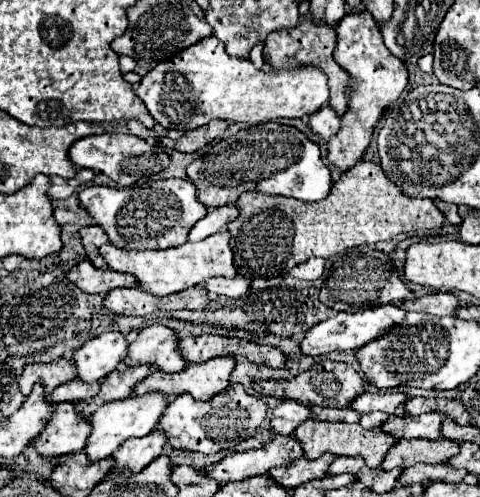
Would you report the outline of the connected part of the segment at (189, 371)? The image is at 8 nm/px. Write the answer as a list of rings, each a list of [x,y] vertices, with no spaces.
[[[216,357],[206,363],[190,363],[180,373],[154,371],[136,385],[136,395],[160,391],[166,395],[190,393],[194,399],[206,401],[230,385],[230,375],[236,367],[234,357]]]

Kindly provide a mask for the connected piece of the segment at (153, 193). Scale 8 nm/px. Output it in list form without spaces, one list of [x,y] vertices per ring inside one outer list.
[[[164,179],[164,181],[158,181],[158,187],[146,185],[146,187],[116,189],[116,187],[92,185],[92,187],[86,187],[80,191],[80,203],[90,213],[94,223],[100,225],[108,233],[112,245],[116,245],[120,249],[138,249],[138,251],[170,249],[170,247],[178,247],[178,245],[186,243],[190,229],[208,213],[208,207],[198,201],[196,187],[188,179]]]

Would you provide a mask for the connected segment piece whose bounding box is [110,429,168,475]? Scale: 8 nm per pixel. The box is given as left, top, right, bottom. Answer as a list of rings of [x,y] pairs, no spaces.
[[[156,429],[144,437],[124,441],[124,445],[120,445],[120,449],[116,449],[116,453],[112,453],[116,465],[110,471],[110,475],[114,475],[114,473],[130,475],[130,473],[142,471],[146,465],[152,463],[152,459],[156,459],[162,453],[162,447],[166,445],[166,441],[168,441],[168,437],[160,429]]]

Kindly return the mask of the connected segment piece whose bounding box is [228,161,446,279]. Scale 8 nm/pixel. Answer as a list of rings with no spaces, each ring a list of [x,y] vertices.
[[[358,161],[352,169],[344,171],[342,177],[332,185],[332,193],[320,203],[304,203],[298,199],[288,199],[280,195],[266,195],[260,191],[248,191],[240,195],[238,201],[240,217],[228,225],[232,233],[232,251],[236,253],[236,267],[240,275],[256,277],[278,277],[288,275],[294,265],[308,261],[310,257],[330,259],[332,255],[358,245],[370,245],[378,241],[388,241],[400,233],[440,229],[444,225],[444,215],[434,205],[432,199],[418,199],[404,195],[374,161]]]

